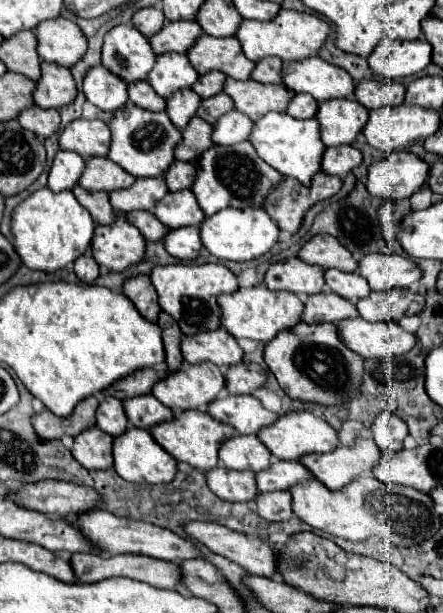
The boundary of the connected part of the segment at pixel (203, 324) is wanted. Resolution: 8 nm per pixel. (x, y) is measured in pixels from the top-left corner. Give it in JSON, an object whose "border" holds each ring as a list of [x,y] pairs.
{"border":[[[221,263],[165,265],[165,267],[155,267],[149,277],[153,287],[157,289],[161,309],[179,323],[185,335],[197,335],[201,331],[219,329],[223,315],[221,315],[221,307],[217,305],[217,297],[221,293],[233,293],[239,289],[239,281],[235,273],[231,273]]]}

